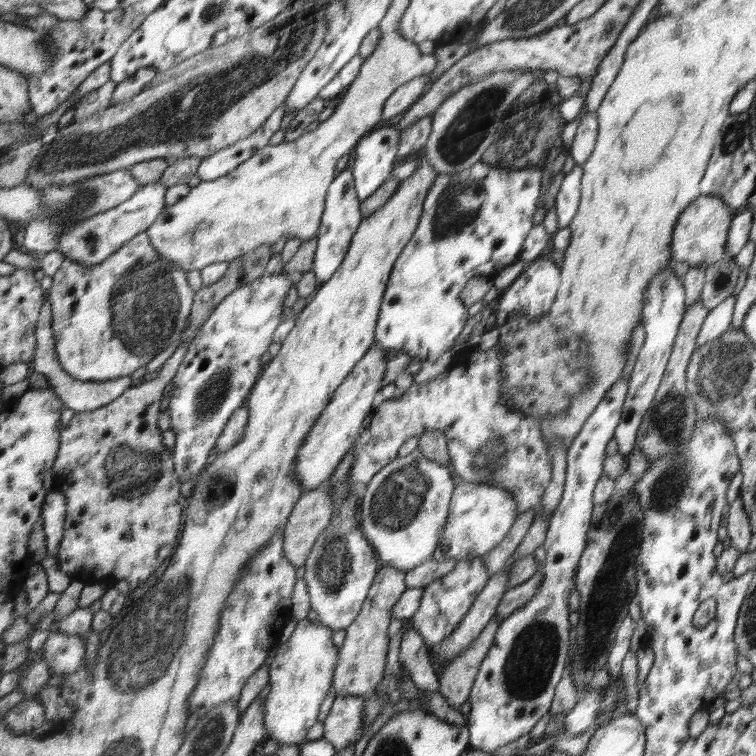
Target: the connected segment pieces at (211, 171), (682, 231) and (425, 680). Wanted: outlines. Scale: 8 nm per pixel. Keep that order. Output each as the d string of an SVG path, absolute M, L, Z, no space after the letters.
M284 104L279 107L280 110L275 110L276 114L271 114L272 118L268 117L268 122L264 122L264 126L260 126L260 130L255 130L256 134L249 134L245 139L236 142L234 146L225 148L214 156L204 159L198 174L201 180L212 181L225 177L243 162L250 160L259 150L268 146L268 140L278 132L280 122L286 114Z
M700 195L700 202L692 201L692 210L680 218L680 226L676 226L676 262L687 262L690 266L714 265L728 256L728 236L734 220L734 210L722 198Z
M414 628L408 629L400 643L399 662L409 672L409 678L419 690L437 692L439 680L425 650L423 636Z

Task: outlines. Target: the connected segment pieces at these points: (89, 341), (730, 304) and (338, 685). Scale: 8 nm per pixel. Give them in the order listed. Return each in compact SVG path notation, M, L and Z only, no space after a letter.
M148 231L134 237L102 265L89 267L67 258L54 277L54 286L49 294L58 357L64 370L84 381L130 377L180 338L186 328L186 320L193 313L196 295L197 290L190 286L189 272L160 254Z
M731 294L718 306L710 309L702 328L699 330L698 342L695 348L706 346L718 337L722 337L730 329L736 301L737 298Z
M388 565L380 566L367 599L354 622L346 629L345 639L340 647L339 668L336 669L335 681L332 682L337 696L366 696L374 692L382 682L388 654L391 612L406 590L406 572Z

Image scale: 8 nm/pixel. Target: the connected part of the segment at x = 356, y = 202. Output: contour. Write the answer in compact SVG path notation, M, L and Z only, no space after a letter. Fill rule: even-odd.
M344 168L338 177L331 182L327 192L326 208L323 210L322 225L316 235L317 249L313 258L311 271L319 280L319 287L323 282L330 281L336 270L345 260L347 250L359 226L363 223L363 213L361 210L363 201L355 193L355 179L353 171Z

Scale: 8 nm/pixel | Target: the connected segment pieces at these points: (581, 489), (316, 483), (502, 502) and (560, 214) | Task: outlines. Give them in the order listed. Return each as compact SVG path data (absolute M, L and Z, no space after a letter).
M630 376L616 381L612 390L608 389L608 398L600 401L600 410L592 414L588 419L588 426L584 426L584 434L576 438L567 450L567 466L565 471L565 486L563 496L558 507L550 519L550 528L547 530L547 538L544 541L542 550L545 551L544 565L540 566L542 579L537 593L525 604L518 607L510 616L501 620L496 631L492 646L489 648L486 658L481 662L477 677L475 678L469 701L471 704L470 714L467 715L466 726L470 731L470 747L484 752L498 750L501 746L521 736L529 734L530 728L550 710L552 696L556 690L558 680L562 678L566 654L568 654L568 592L574 582L576 568L579 568L583 558L584 549L587 548L587 534L591 528L591 518L594 512L594 493L599 479L603 477L603 467L606 461L606 446L612 438L615 438L615 431L622 421L623 404L626 400L630 386Z
M372 344L368 349L363 360L356 365L356 370L352 369L352 378L348 378L348 382L344 382L344 386L336 389L336 402L332 402L332 406L328 406L328 410L324 411L324 418L320 418L320 426L312 428L312 438L308 438L308 446L304 446L304 454L300 454L300 478L304 478L304 492L323 486L326 481L335 473L340 462L346 457L351 447L355 445L357 438L363 431L363 423L371 412L372 401L374 396L380 392L384 376L386 376L387 361L386 352L382 346Z
M462 482L452 494L444 532L438 541L432 560L469 561L484 556L504 540L515 521L515 498L512 498L504 488L484 483Z
M576 165L564 177L555 200L555 211L557 212L556 224L558 229L567 228L579 208L581 197L581 176L583 168Z

